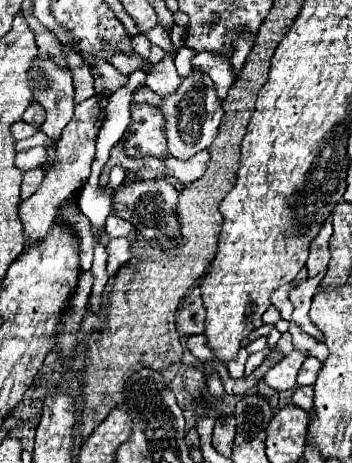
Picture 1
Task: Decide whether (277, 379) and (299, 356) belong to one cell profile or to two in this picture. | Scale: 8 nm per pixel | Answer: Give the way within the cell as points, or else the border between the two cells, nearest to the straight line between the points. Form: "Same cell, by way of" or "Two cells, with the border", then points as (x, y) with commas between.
Same cell, by way of (285, 365)

